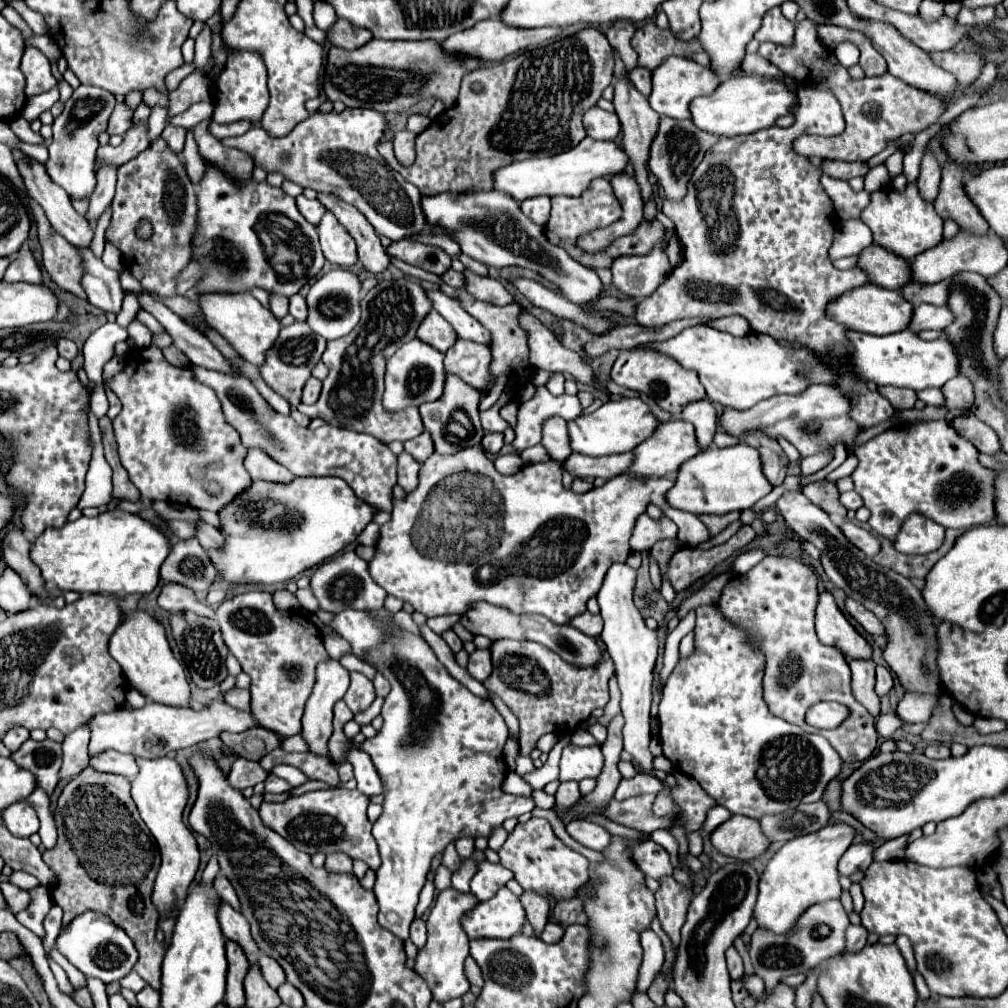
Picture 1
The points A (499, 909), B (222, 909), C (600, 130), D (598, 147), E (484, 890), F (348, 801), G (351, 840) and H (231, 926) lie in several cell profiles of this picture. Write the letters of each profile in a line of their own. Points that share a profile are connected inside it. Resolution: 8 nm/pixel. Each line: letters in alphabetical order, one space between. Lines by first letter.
A
B H
C
D
E
F G

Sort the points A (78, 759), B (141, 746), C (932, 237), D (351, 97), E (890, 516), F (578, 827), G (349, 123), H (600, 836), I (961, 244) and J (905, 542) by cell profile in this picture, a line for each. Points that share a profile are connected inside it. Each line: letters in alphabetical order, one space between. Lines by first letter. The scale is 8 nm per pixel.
A
B
C
D
E
F H
G
I
J

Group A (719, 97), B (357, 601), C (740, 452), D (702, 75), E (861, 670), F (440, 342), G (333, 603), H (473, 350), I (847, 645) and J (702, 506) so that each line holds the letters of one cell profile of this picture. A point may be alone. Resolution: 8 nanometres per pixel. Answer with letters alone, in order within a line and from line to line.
A
B G
C J
D
E
F
H
I

